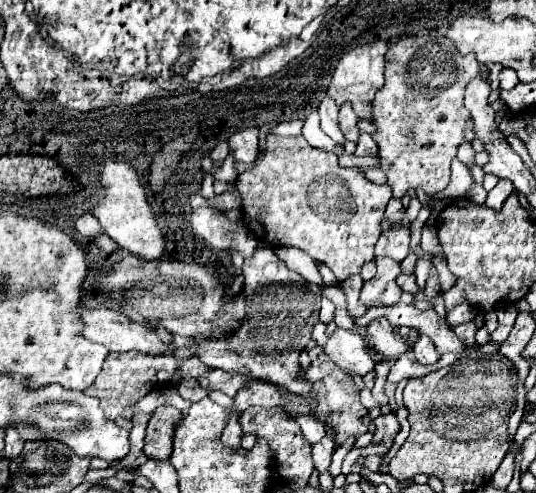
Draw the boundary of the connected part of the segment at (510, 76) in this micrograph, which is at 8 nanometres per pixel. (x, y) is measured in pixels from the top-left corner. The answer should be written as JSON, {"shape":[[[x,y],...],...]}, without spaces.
{"shape":[[[504,68],[504,70],[500,72],[498,80],[500,80],[500,88],[514,88],[514,86],[518,84],[518,76],[516,76],[516,72],[510,70],[510,68]]]}

